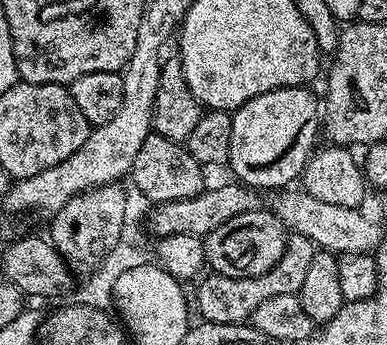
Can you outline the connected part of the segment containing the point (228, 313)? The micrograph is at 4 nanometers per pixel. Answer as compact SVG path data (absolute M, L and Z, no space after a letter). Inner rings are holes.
M292 234L288 239L288 247L284 250L282 260L257 278L222 278L208 276L194 294L194 306L200 309L199 317L206 322L230 324L231 322L247 323L252 313L262 304L262 300L270 300L270 296L283 294L299 295L302 280L306 280L306 272L310 272L310 264L314 260L318 247L306 236Z

